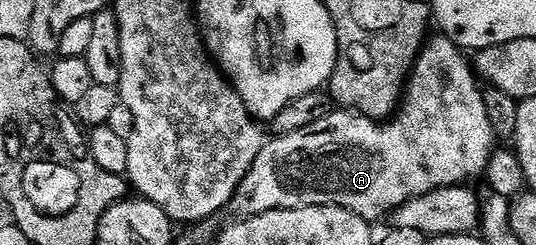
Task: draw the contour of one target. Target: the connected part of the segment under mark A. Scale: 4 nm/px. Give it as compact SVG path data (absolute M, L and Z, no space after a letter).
M432 36L427 39L426 45L416 59L416 65L412 67L412 73L406 83L406 89L402 95L402 101L391 120L377 124L373 119L357 114L348 108L336 108L332 113L326 115L322 121L323 128L309 128L296 134L273 137L265 141L260 154L254 160L254 164L248 170L248 175L242 180L242 184L236 189L236 195L230 203L230 210L236 213L237 219L257 218L260 214L265 214L271 210L297 210L298 208L310 208L311 206L333 206L334 208L346 208L346 212L354 212L362 220L370 224L376 224L379 218L387 219L402 204L406 204L415 198L421 198L424 194L432 194L436 190L447 190L449 186L459 186L468 184L471 178L476 178L485 173L488 162L494 153L494 147L498 139L493 134L490 119L486 112L486 104L482 93L481 83L474 75L470 62L466 59L465 51L455 46L448 38L443 36Z

